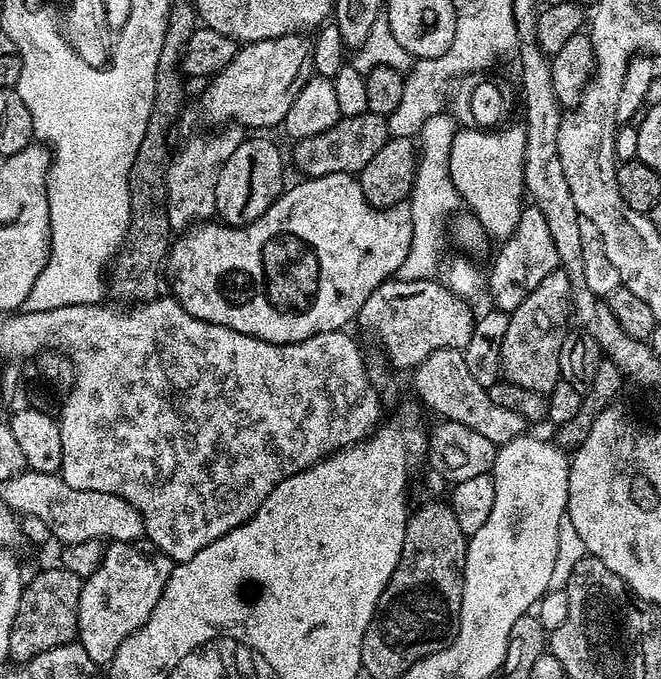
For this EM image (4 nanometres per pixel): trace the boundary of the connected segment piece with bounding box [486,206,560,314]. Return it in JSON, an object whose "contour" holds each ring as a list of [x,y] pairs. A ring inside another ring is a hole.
{"contour":[[[525,206],[520,211],[520,221],[508,236],[503,237],[500,249],[492,260],[492,269],[486,272],[486,292],[492,295],[492,300],[501,312],[511,314],[515,308],[522,306],[526,294],[546,278],[546,274],[560,268],[558,250],[554,247],[554,238],[550,238],[550,229],[546,226],[546,218],[542,210],[534,206]]]}

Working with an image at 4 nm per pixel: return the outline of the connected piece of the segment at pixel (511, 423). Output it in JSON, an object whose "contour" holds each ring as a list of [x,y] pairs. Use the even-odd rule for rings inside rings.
{"contour":[[[461,349],[434,350],[434,354],[430,354],[430,358],[419,364],[411,376],[421,402],[430,411],[437,412],[437,417],[453,420],[462,426],[470,426],[470,430],[483,434],[498,446],[510,442],[515,436],[525,435],[526,421],[518,414],[514,414],[514,410],[502,410],[502,406],[494,406],[494,402],[490,402],[488,397],[488,389],[474,382],[470,370],[466,370]]]}

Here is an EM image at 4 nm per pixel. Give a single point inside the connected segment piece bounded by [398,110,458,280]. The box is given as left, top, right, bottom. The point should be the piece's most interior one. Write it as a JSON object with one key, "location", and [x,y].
{"location":[433,198]}

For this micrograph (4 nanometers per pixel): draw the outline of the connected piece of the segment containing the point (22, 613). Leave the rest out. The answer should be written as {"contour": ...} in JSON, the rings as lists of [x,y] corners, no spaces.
{"contour":[[[59,566],[38,573],[33,580],[29,579],[25,583],[18,602],[18,614],[14,614],[14,626],[10,630],[8,655],[13,661],[29,660],[46,650],[54,650],[77,639],[81,583],[81,576],[70,574],[70,570]]]}

